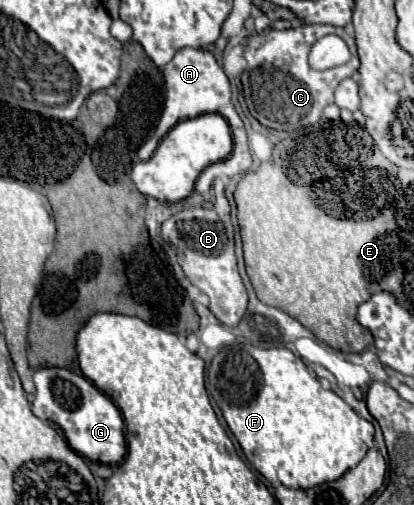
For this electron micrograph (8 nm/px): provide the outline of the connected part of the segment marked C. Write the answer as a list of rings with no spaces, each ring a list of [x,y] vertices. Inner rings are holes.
[[[300,25],[298,29],[268,29],[266,33],[254,33],[248,39],[248,47],[244,49],[244,59],[248,61],[244,73],[242,73],[242,87],[244,87],[244,101],[248,105],[248,111],[264,125],[274,131],[290,131],[302,129],[308,125],[318,123],[322,117],[322,109],[330,103],[334,103],[334,91],[338,83],[346,77],[352,77],[358,67],[358,53],[354,37],[346,33],[342,27],[332,25]],[[334,33],[340,35],[352,53],[352,59],[346,65],[338,65],[326,71],[316,71],[308,63],[310,47],[316,43],[316,39]]]

